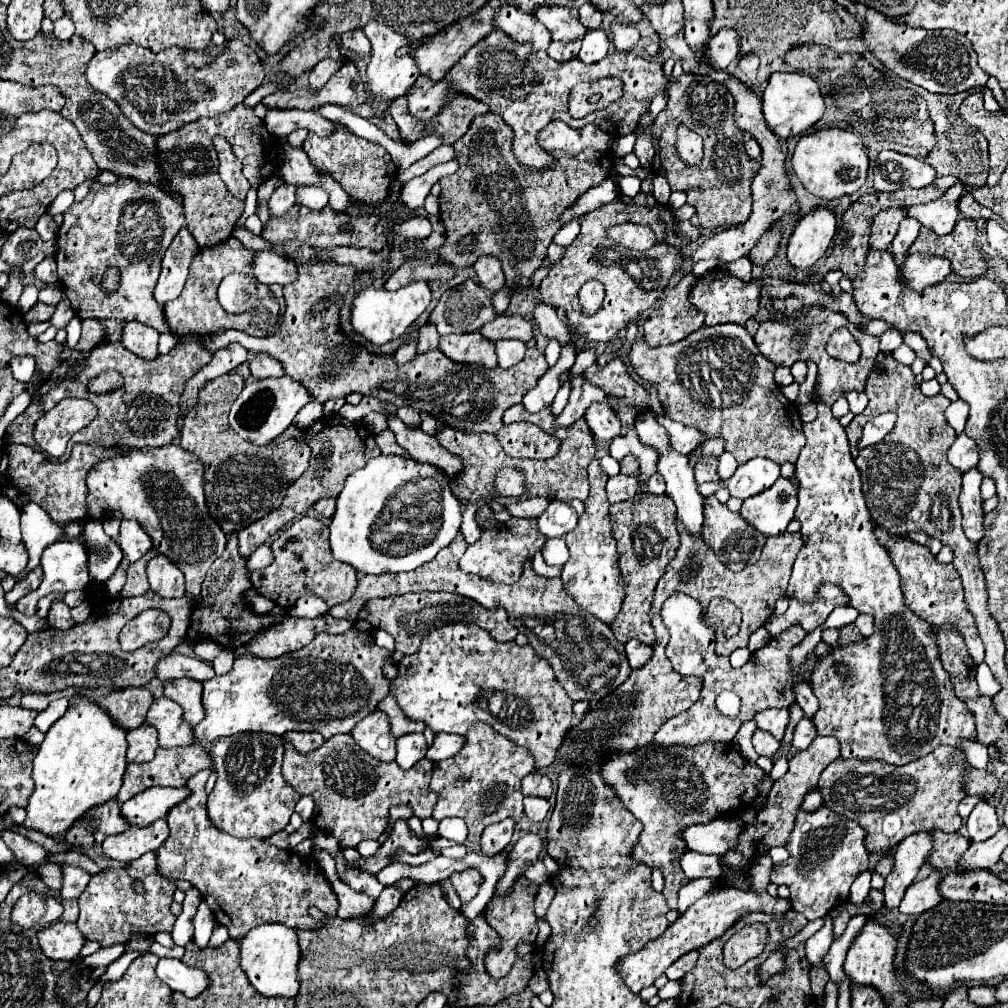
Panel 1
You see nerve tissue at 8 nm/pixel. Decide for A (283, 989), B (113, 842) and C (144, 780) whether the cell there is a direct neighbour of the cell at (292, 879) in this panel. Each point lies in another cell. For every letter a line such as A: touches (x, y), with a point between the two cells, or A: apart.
A: touches (267, 922)
B: touches (168, 834)
C: touches (195, 774)

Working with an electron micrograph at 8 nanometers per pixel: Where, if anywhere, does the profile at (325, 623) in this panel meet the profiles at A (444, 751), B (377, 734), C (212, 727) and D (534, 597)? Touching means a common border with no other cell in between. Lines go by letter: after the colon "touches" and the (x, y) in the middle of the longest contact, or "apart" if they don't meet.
A: apart
B: apart
C: touches (298, 648)
D: touches (339, 617)

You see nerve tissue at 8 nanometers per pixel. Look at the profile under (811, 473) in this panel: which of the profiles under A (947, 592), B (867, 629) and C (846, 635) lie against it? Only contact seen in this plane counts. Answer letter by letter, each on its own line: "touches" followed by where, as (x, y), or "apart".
A: touches (900, 580)
B: touches (872, 623)
C: touches (849, 642)

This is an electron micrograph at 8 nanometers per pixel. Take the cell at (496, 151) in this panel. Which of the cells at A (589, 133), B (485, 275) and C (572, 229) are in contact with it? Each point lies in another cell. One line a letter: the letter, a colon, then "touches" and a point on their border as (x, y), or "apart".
A: touches (581, 151)
B: touches (499, 260)
C: touches (555, 234)

